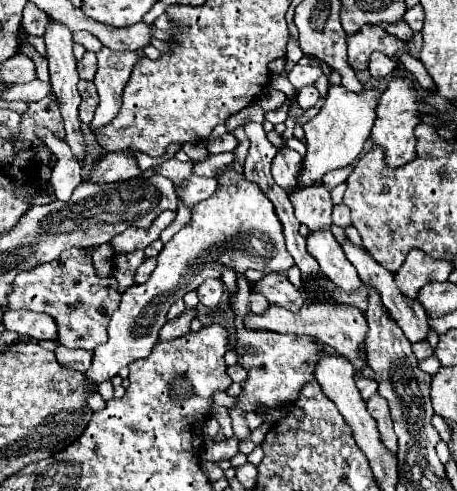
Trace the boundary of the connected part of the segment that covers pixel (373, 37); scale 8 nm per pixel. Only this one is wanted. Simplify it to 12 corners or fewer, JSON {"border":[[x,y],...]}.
{"border":[[364,26],[346,36],[348,62],[355,71],[367,69],[376,50],[408,50],[378,26]]}

